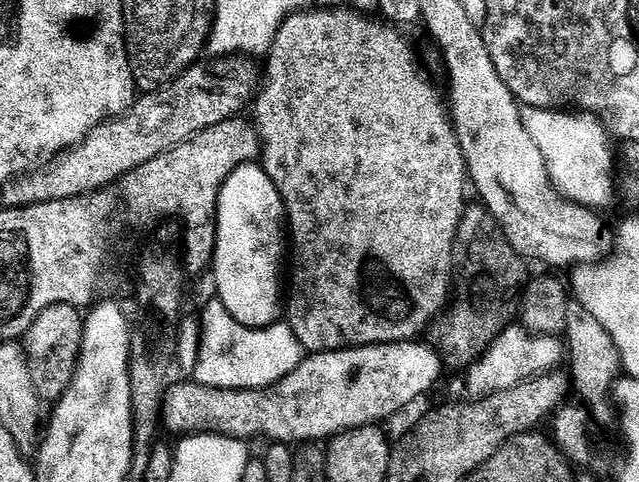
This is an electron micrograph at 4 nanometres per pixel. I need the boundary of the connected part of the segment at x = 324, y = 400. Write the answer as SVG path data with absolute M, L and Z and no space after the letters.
M419 341L406 343L378 343L372 347L347 347L343 351L321 351L304 358L293 373L271 387L254 391L234 391L206 387L194 381L172 382L161 402L161 423L175 434L221 435L229 439L267 439L271 443L288 445L311 445L316 441L327 441L355 427L382 424L382 419L391 419L403 411L414 399L419 399L439 379L443 371L438 352L430 346L422 347Z

